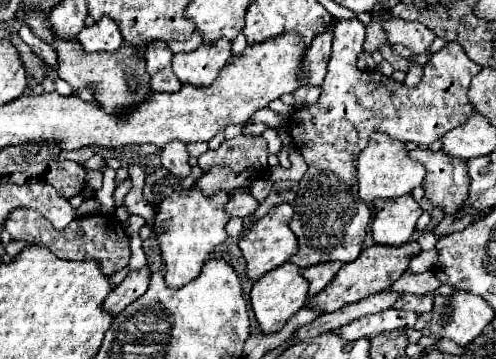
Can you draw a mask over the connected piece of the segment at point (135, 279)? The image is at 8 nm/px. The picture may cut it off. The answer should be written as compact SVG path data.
M143 267L139 271L131 271L103 301L103 311L111 317L119 315L129 303L133 303L139 295L145 293L149 285L149 269Z

